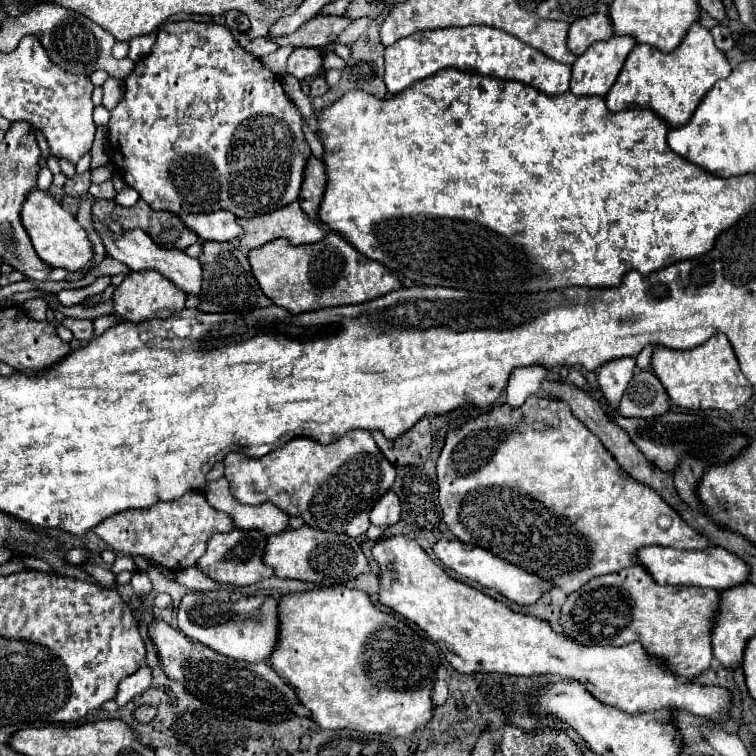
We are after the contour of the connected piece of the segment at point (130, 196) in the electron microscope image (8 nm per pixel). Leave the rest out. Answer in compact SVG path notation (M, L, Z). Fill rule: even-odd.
M124 185L122 191L114 197L114 203L118 203L118 205L134 205L134 203L138 201L138 197L140 197L140 195L138 195L132 187Z

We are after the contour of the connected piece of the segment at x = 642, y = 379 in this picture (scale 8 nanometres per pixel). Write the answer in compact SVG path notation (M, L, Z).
M640 371L634 375L634 379L628 383L620 403L618 413L626 417L638 417L648 419L662 415L670 409L670 399L664 391L664 385L656 379L652 371Z

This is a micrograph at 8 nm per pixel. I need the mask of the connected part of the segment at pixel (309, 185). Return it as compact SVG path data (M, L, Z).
M314 157L308 159L306 163L306 175L304 175L304 183L302 183L302 191L300 191L300 207L304 209L304 213L318 223L318 227L326 229L326 223L320 221L318 217L318 209L322 203L322 195L326 191L326 165Z

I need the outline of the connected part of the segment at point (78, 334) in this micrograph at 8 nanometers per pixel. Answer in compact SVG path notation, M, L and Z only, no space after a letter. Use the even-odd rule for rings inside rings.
M66 317L62 321L62 325L66 325L72 335L80 341L90 341L94 337L94 327L92 327L92 321L86 321L86 319L74 319L74 317Z

